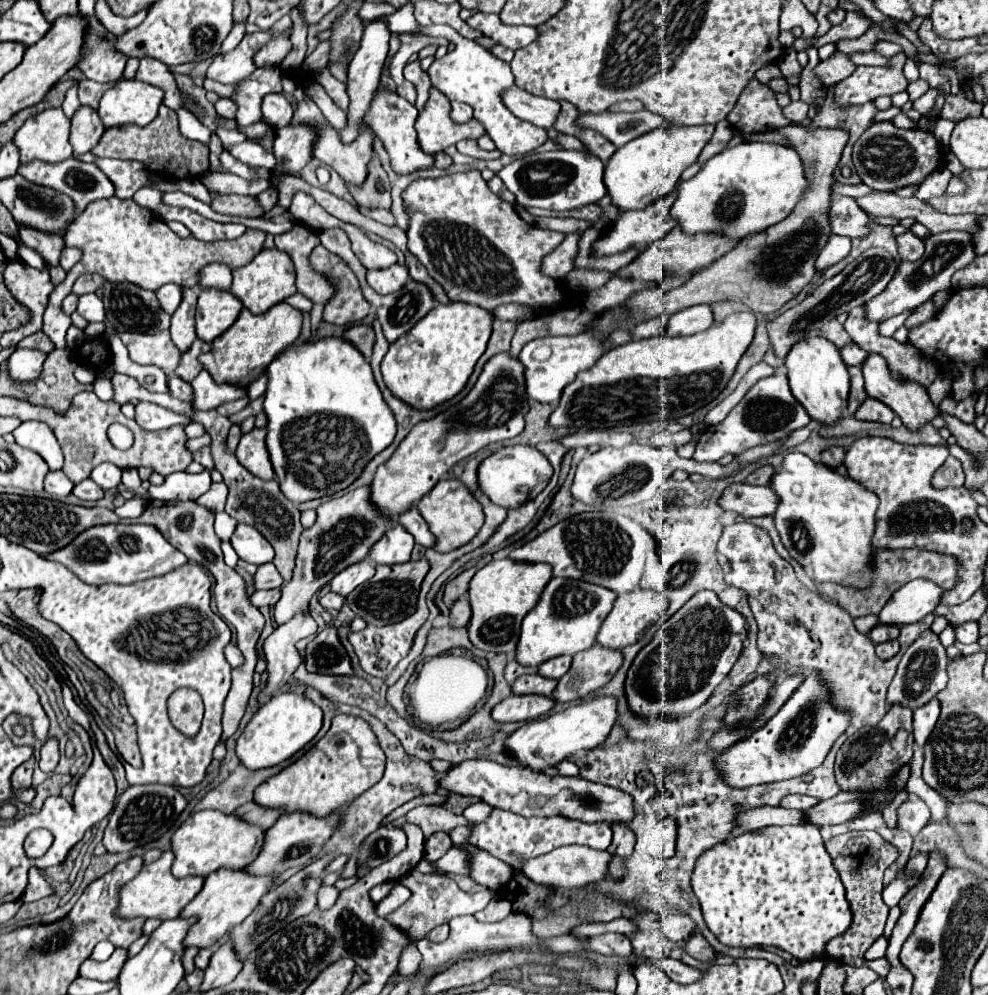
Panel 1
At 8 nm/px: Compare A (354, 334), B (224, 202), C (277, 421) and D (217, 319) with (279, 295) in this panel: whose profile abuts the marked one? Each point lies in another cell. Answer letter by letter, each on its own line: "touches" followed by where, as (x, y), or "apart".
A: apart
B: apart
C: apart
D: touches (236, 297)

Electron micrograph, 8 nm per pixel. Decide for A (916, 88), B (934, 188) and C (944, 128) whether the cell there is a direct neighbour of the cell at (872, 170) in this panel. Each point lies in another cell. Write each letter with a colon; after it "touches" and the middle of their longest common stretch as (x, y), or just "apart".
A: apart
B: touches (931, 173)
C: touches (937, 140)

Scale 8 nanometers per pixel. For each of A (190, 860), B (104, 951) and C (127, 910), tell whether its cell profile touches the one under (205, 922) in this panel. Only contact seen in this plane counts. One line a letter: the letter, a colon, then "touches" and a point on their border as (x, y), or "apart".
A: touches (223, 869)
B: apart
C: touches (192, 898)

